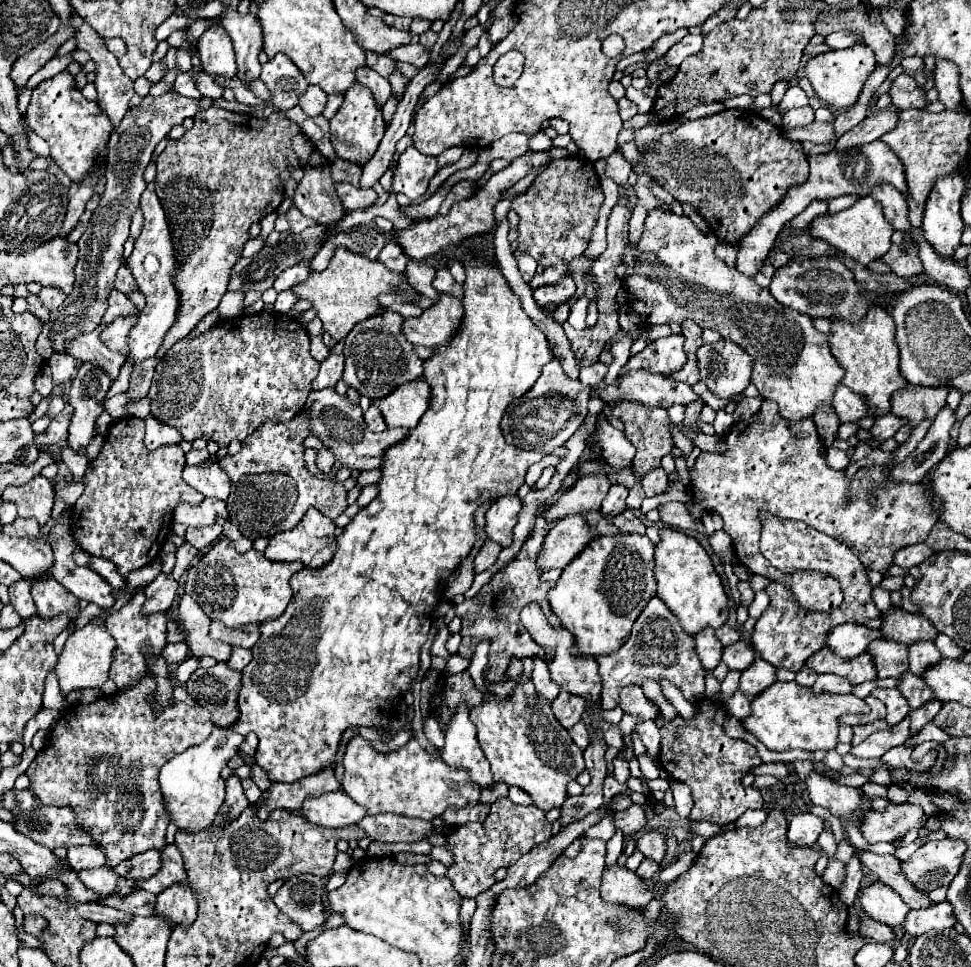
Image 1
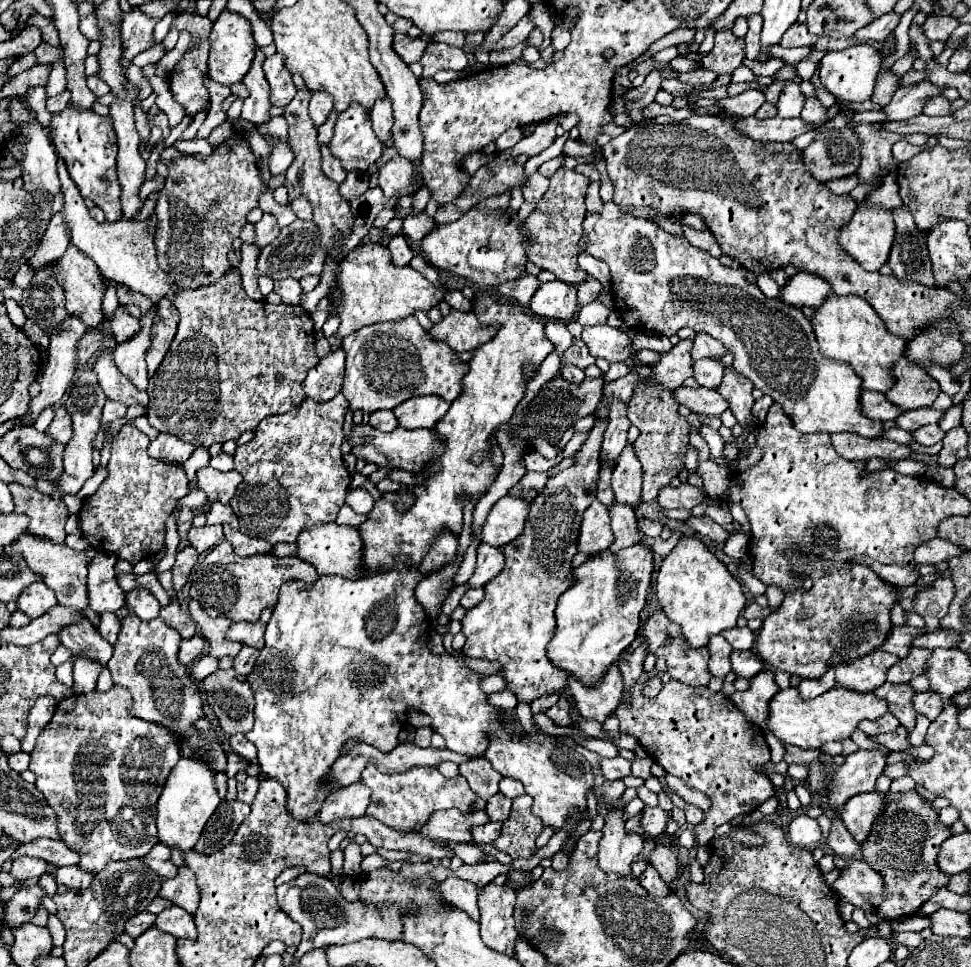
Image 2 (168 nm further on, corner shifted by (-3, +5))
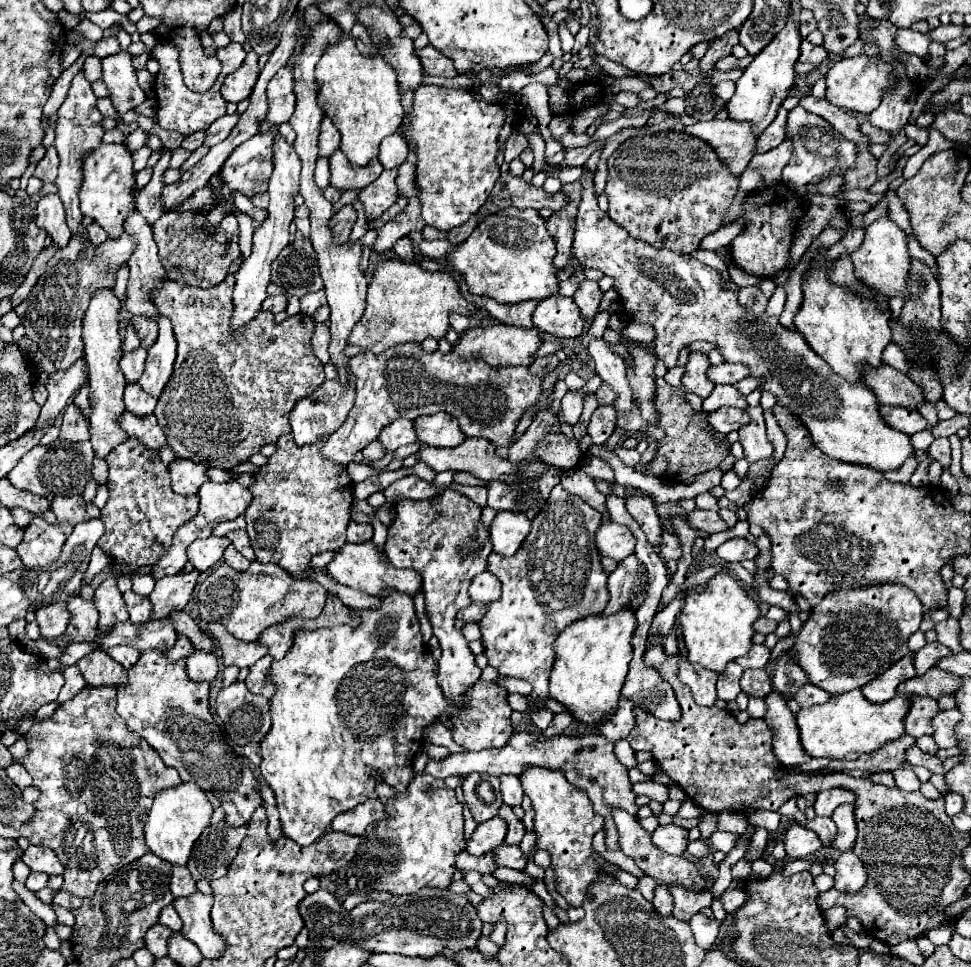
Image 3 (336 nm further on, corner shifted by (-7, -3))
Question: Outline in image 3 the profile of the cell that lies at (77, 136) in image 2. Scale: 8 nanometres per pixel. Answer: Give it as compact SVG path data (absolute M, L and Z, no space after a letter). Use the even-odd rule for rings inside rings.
M100 142L98 148L94 148L90 154L82 158L82 172L84 172L84 180L80 188L82 214L94 218L94 222L98 222L108 232L108 238L118 238L124 232L124 228L118 232L118 222L120 226L124 224L124 216L128 214L128 208L132 208L132 200L134 200L132 154L126 150L124 144Z

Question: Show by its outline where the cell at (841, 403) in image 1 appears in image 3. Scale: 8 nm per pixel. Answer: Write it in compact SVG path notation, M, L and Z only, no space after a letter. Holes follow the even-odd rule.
M880 406L880 416L884 418L884 422L904 434L916 434L920 430L926 428L926 418L910 408L888 408L888 406Z

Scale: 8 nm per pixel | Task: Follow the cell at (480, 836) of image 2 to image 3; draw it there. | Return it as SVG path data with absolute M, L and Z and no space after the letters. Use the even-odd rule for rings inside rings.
M500 844L492 850L492 856L494 856L498 866L506 866L506 868L514 868L514 870L524 870L526 868L526 860L524 860L522 850L518 846Z

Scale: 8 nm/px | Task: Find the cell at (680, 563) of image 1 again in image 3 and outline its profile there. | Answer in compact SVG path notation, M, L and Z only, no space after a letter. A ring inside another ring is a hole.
M726 572L712 576L702 592L688 590L684 608L678 614L678 626L692 664L702 664L708 670L724 672L724 666L738 656L744 656L752 644L754 620L760 616L756 602L742 590L736 578Z

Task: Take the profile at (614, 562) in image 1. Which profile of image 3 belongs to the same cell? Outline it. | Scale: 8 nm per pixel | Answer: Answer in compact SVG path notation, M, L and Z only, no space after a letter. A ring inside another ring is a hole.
M622 608L612 616L594 614L568 624L554 642L556 660L550 672L550 698L562 702L584 724L606 720L620 698L620 688L632 660L630 642L634 632L636 612L632 608Z

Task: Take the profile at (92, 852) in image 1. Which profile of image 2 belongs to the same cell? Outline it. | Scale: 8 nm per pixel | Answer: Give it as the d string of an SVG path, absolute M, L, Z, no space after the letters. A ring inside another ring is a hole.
M48 838L20 844L20 848L12 856L32 856L32 858L46 860L54 866L76 866L80 860L80 854L66 848L62 840L48 840Z

